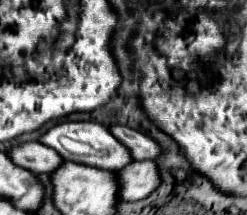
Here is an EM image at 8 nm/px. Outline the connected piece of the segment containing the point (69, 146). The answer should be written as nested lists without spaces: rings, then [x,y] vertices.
[[[66,121],[66,123],[60,123],[60,125],[52,127],[50,131],[46,131],[46,135],[40,139],[40,143],[56,149],[66,161],[84,163],[84,165],[92,165],[92,167],[100,167],[100,169],[108,169],[108,171],[120,171],[134,161],[128,147],[122,145],[110,133],[110,129],[106,125],[94,123],[94,121],[76,121],[76,123]]]

